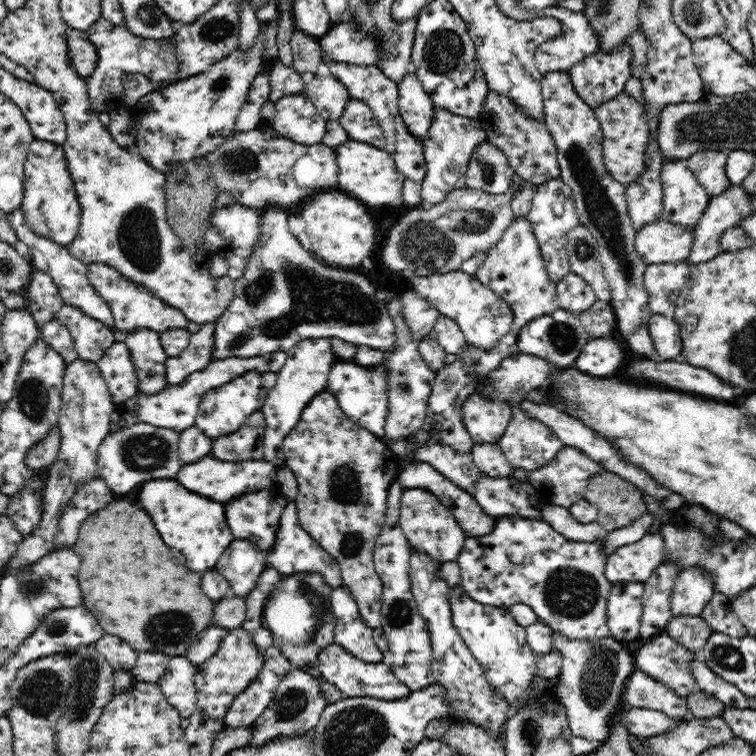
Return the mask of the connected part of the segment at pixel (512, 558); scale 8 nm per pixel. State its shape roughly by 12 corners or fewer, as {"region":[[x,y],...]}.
{"region":[[496,518],[463,593],[524,603],[571,640],[610,636],[605,540]]}

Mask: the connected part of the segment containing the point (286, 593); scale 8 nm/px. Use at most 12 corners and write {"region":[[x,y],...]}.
{"region":[[286,576],[264,627],[292,669],[335,644],[333,588]]}

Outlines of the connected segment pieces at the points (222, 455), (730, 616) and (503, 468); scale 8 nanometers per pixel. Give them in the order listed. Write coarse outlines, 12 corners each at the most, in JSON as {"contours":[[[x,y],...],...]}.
{"contours":[[[263,412],[236,432],[213,439],[211,456],[226,462],[263,458]],[[713,594],[700,617],[714,632],[744,638],[731,597]],[[474,444],[474,464],[485,475],[510,477],[513,466],[497,444]]]}

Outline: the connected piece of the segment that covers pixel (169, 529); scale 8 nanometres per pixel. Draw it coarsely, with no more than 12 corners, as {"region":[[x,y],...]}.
{"region":[[176,479],[137,500],[179,563],[202,574],[235,540],[225,506]]}

